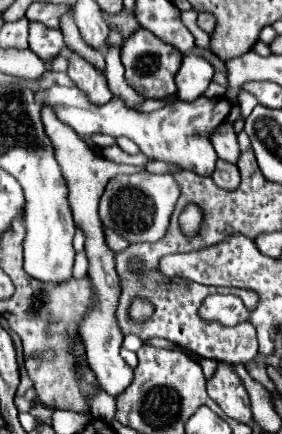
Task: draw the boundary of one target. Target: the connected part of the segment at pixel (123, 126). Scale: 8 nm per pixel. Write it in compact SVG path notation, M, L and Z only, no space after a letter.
M74 86L48 88L44 92L44 106L50 106L64 124L72 126L86 140L92 134L108 134L114 138L126 136L132 142L136 142L140 146L140 152L146 154L150 160L162 160L180 166L182 170L190 170L198 176L212 176L218 154L210 142L210 136L228 118L232 108L230 100L224 96L220 98L200 96L190 104L174 100L156 112L136 112L134 108L128 108L120 98L112 98L104 106L94 106Z

